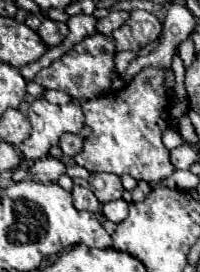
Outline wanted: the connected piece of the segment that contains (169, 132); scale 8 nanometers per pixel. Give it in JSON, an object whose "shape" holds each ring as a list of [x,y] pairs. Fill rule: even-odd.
{"shape":[[[167,128],[165,132],[163,132],[163,144],[165,144],[165,148],[177,148],[177,146],[181,146],[183,144],[183,140],[181,140],[181,136],[173,130],[173,128]]]}

